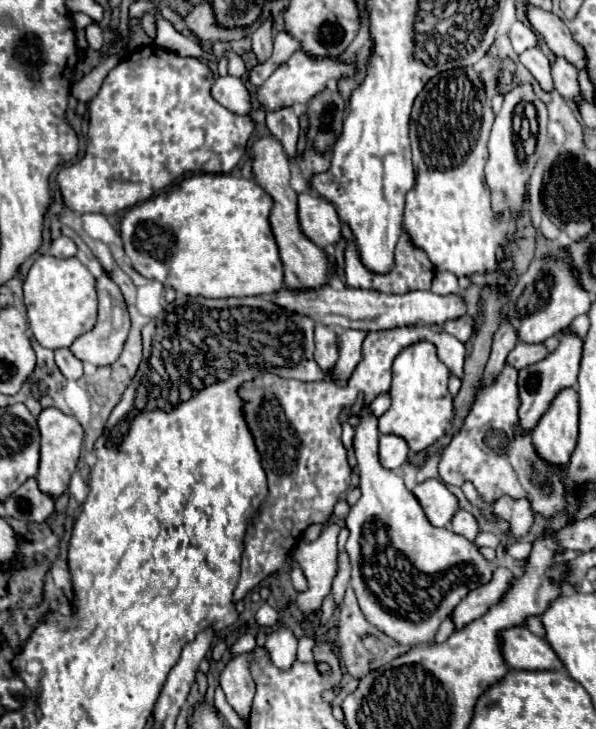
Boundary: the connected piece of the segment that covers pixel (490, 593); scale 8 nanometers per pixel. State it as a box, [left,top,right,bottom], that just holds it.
[451,566,513,628]

